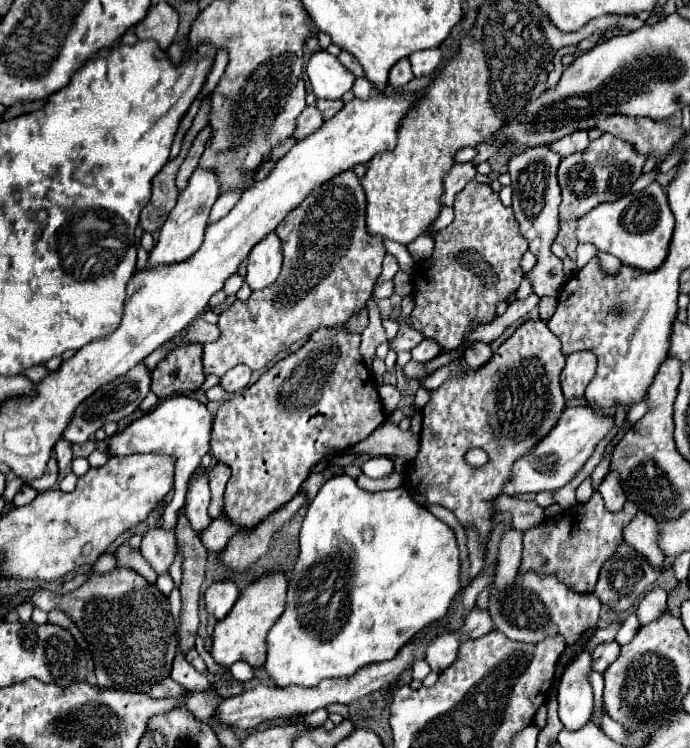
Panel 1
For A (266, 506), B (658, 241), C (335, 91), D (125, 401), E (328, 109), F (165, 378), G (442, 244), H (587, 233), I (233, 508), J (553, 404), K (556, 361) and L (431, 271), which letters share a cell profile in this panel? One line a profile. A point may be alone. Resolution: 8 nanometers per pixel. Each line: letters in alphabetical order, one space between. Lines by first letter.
A I
B H
C
D
E
F
G L
J K

